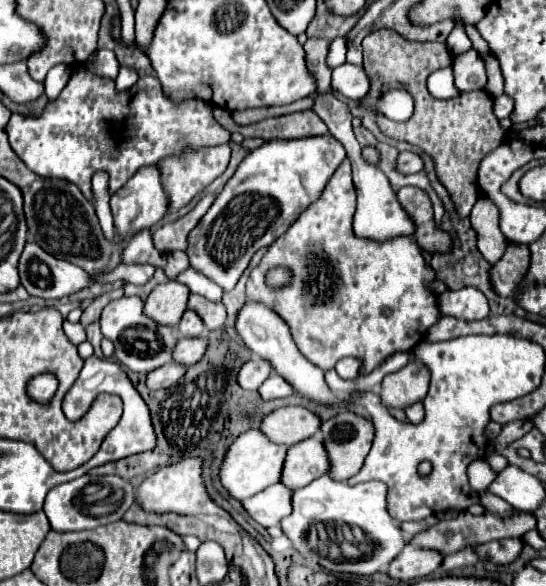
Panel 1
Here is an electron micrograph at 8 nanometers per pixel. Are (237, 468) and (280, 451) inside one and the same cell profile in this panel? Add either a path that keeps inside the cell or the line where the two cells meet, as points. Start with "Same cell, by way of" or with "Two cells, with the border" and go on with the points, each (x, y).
Same cell, by way of (276, 458)

